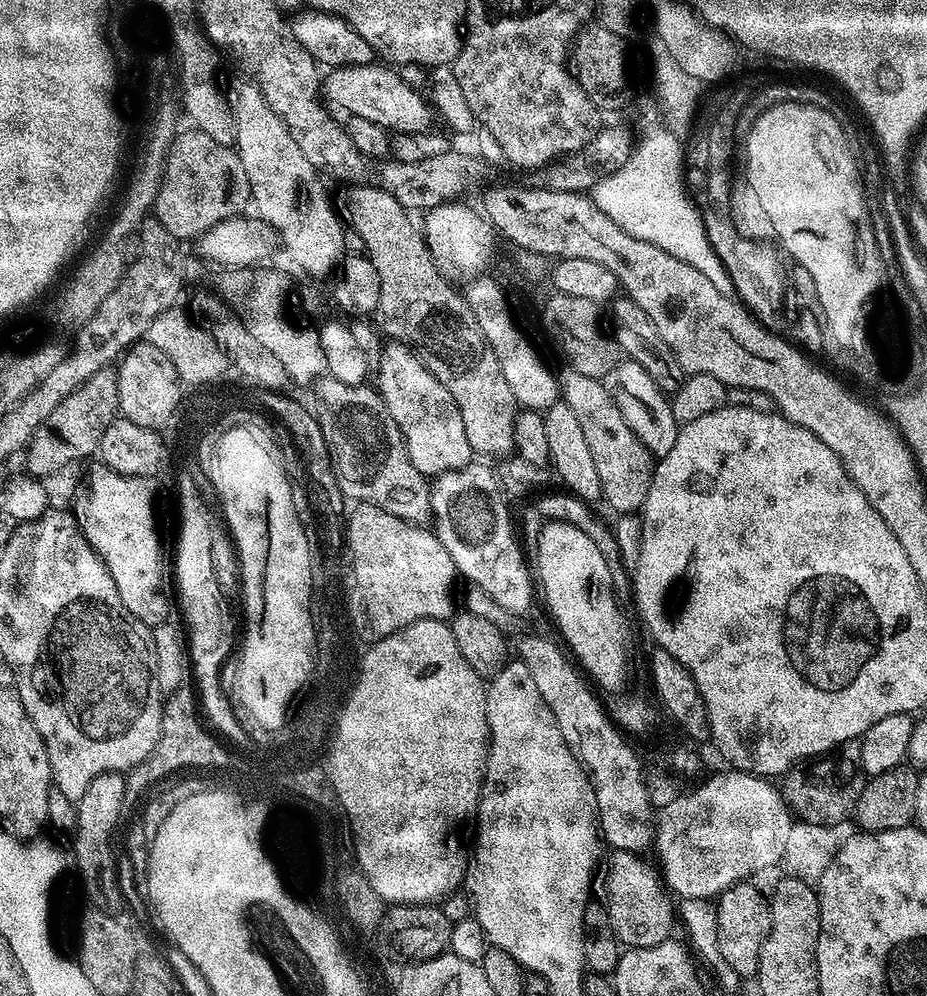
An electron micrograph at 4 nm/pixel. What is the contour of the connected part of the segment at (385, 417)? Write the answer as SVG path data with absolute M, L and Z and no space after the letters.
M325 375L315 385L314 391L320 399L320 409L315 409L314 415L320 424L328 459L332 463L332 473L336 476L341 495L352 502L360 500L385 503L389 509L398 513L398 518L408 521L409 524L427 525L433 519L433 489L428 486L429 481L425 476L410 462L402 434L394 418L390 418L390 410L386 410L386 402L379 391L367 383L347 384L338 382L338 378L329 375Z

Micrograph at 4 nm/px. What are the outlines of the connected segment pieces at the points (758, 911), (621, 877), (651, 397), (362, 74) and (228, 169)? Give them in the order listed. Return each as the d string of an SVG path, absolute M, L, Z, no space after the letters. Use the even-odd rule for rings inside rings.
M752 882L736 884L735 887L728 888L714 904L716 910L716 945L722 954L722 958L726 958L730 970L734 970L737 977L740 978L756 976L756 971L760 965L762 946L770 934L770 926L772 925L772 905L769 897L763 896L754 885L755 883Z
M616 850L611 854L604 892L608 895L606 907L616 938L628 948L656 947L673 935L672 920L674 924L674 904L668 901L661 873L655 872L637 853Z
M624 358L614 370L610 370L608 376L604 377L603 383L611 392L613 402L621 411L626 425L641 440L642 446L656 458L670 454L678 425L672 413L671 399L657 386L654 378L650 378L650 374L646 374L646 370L638 366L638 362Z
M384 62L331 69L323 77L322 96L333 109L341 108L348 116L370 118L370 122L378 122L392 134L427 133L432 128L433 105L420 90L408 86L395 67Z
M184 130L176 137L169 152L154 216L176 240L195 241L223 220L247 213L251 198L250 184L235 147L214 142L210 134Z

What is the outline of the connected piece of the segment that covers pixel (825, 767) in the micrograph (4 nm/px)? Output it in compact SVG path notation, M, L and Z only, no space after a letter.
M848 740L831 754L789 768L782 777L782 795L785 804L803 823L831 821L836 824L853 815L865 783L862 746L859 740Z

